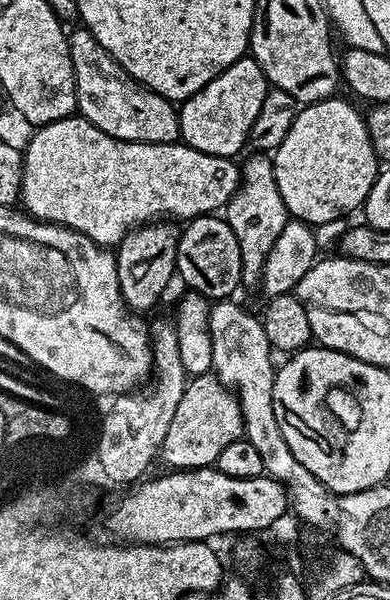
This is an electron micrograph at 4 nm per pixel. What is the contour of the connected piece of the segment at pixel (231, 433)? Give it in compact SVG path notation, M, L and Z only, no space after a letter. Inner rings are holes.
M206 371L202 377L194 381L192 378L186 384L183 399L179 399L175 407L171 427L167 427L167 435L163 435L159 457L173 471L208 469L216 466L219 454L231 443L242 440L244 432L245 424L237 394L226 389L212 372Z

